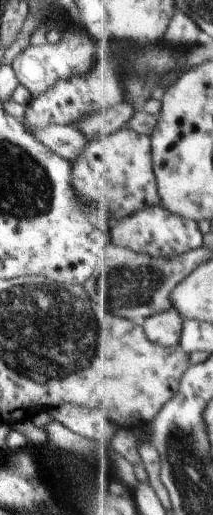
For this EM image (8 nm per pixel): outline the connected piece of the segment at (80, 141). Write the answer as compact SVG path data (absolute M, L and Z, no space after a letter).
M50 125L29 131L37 141L41 141L43 145L68 162L74 162L77 157L81 157L89 140L76 126Z

